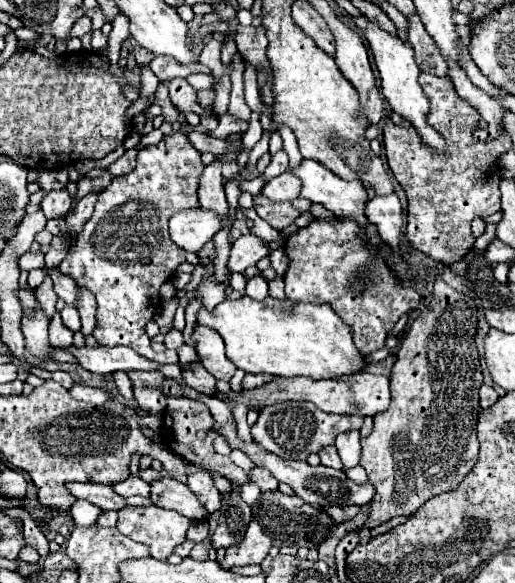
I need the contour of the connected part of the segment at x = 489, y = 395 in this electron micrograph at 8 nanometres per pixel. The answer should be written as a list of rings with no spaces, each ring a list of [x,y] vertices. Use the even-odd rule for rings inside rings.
[[[485,384],[479,388],[479,396],[481,396],[481,406],[483,408],[489,408],[489,406],[493,406],[499,400],[497,392],[491,386],[485,386]]]

